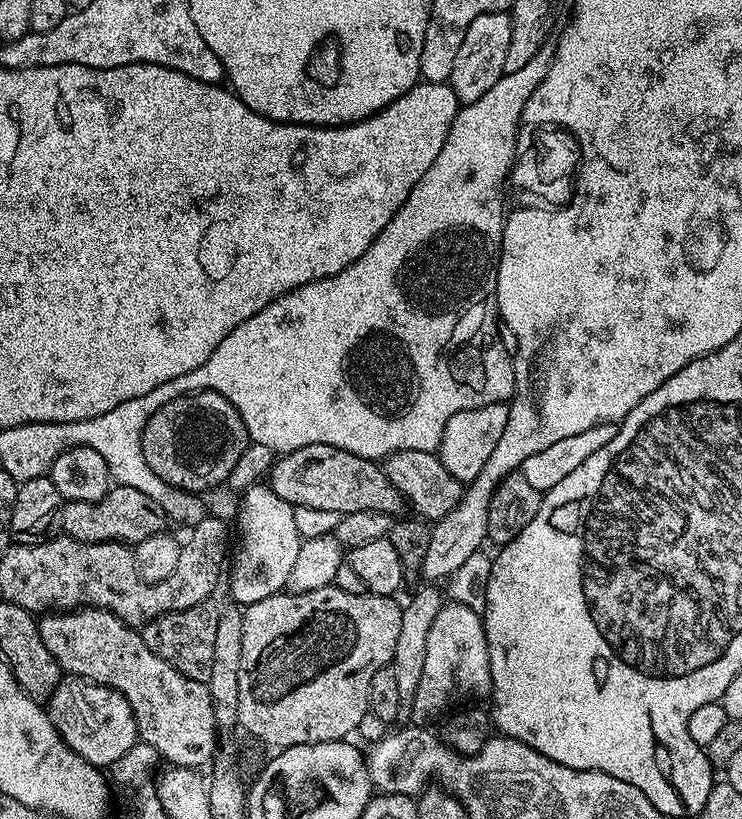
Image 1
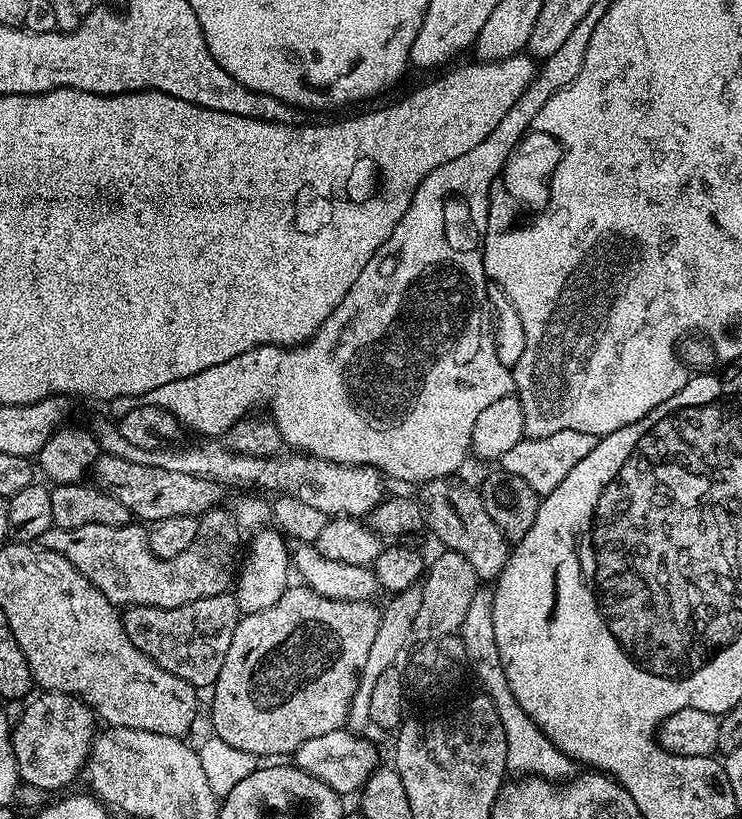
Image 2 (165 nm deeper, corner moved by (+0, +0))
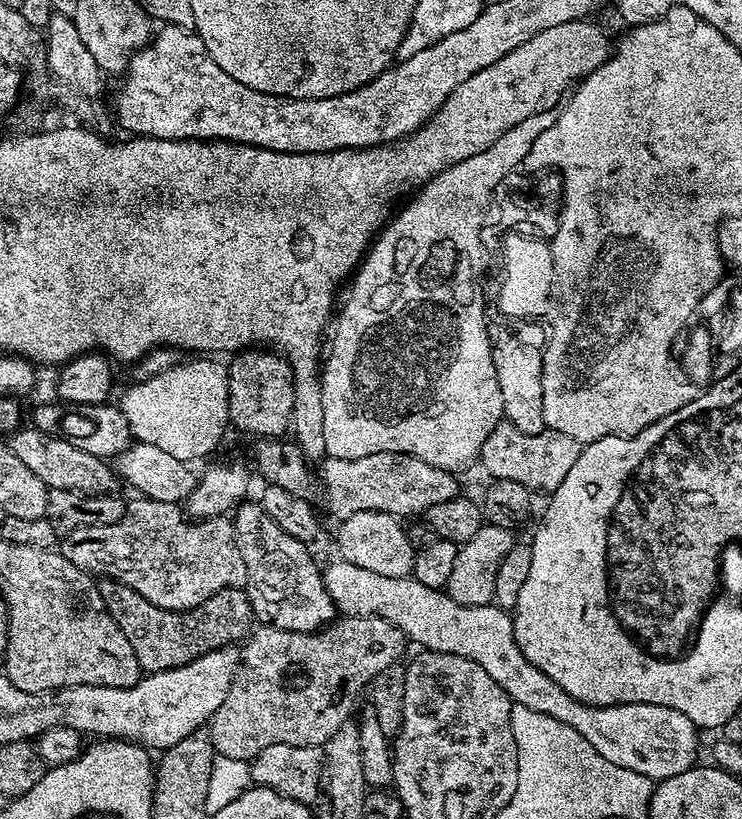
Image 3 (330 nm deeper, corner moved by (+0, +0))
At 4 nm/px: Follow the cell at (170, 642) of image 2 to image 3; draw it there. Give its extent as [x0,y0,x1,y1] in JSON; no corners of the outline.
[98,579,254,673]

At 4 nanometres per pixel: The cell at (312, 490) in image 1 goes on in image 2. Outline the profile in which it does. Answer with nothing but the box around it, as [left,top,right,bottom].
[90,455,225,522]

